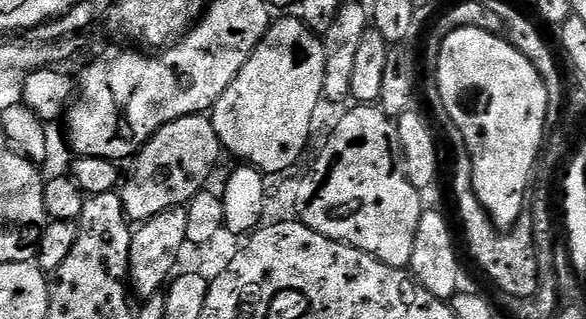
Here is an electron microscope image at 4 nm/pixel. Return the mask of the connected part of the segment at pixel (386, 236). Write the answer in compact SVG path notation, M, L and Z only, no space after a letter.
M378 106L352 109L336 122L319 157L300 182L294 215L317 234L353 246L385 262L385 266L410 269L417 226L425 211L420 189L407 181L397 163L393 151L397 128L393 120Z

